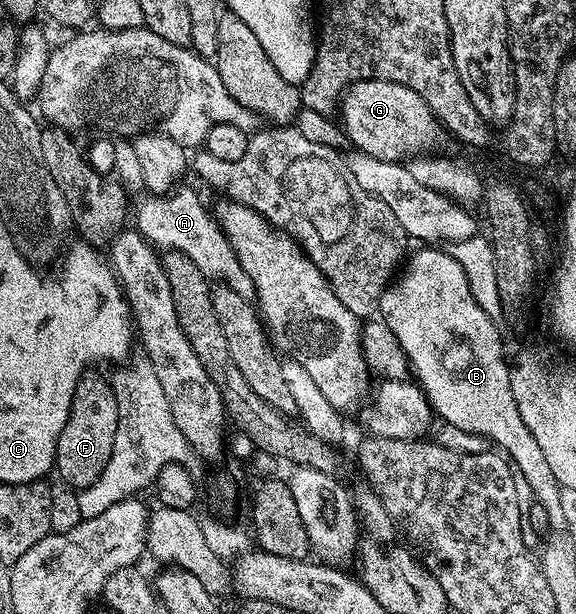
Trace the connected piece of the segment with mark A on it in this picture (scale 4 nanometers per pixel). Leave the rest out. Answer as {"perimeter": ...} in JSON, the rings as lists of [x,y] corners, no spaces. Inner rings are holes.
{"perimeter":[[[178,187],[170,193],[146,195],[135,208],[136,231],[154,247],[181,252],[191,258],[206,280],[222,281],[227,271],[227,241],[212,213],[191,188]]]}

